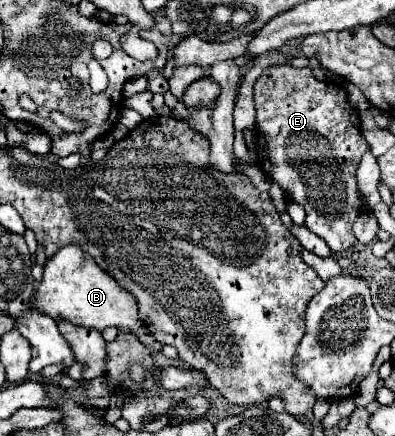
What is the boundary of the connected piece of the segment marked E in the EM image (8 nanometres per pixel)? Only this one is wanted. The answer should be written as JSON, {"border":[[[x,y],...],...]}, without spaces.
{"border":[[[289,63],[275,65],[263,71],[255,81],[255,127],[259,135],[259,163],[261,169],[281,185],[283,193],[305,207],[305,225],[325,239],[333,253],[343,253],[351,249],[357,239],[353,235],[355,219],[365,211],[363,199],[357,189],[355,171],[361,163],[363,153],[369,149],[365,137],[359,129],[359,113],[347,101],[347,91],[343,85],[333,85],[313,77],[311,69],[297,69]]]}

